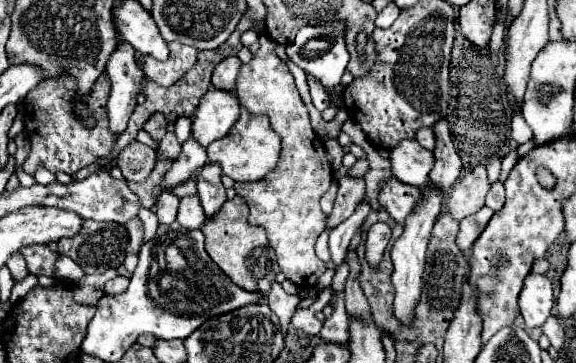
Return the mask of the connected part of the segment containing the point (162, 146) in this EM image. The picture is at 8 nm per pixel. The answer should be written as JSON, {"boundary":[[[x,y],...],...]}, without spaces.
{"boundary":[[[167,133],[161,141],[159,141],[159,149],[157,151],[165,151],[165,157],[169,159],[177,159],[181,153],[181,143],[177,141],[175,133]]]}

